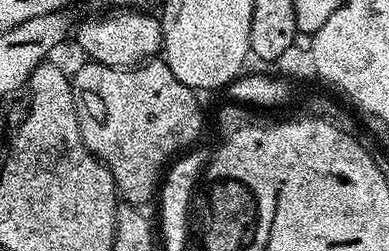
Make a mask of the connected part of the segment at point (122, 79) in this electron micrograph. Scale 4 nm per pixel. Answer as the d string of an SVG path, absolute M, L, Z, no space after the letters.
M153 58L134 68L111 68L105 64L84 62L76 76L74 72L71 81L82 142L108 167L116 183L117 193L127 203L147 205L147 200L157 195L162 173L169 161L197 143L195 140L204 128L200 100L196 97L199 95L178 82L170 66L160 58Z

